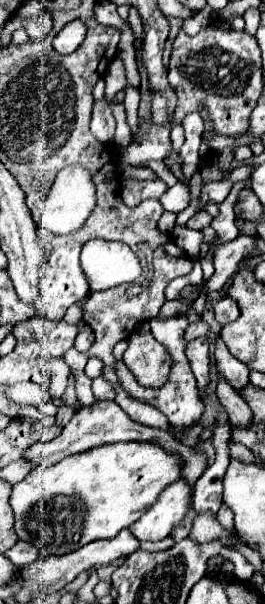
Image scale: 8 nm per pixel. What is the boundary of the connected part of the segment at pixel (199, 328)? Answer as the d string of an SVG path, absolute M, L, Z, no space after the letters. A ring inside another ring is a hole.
M196 322L196 324L190 324L190 326L186 328L184 338L186 338L186 344L188 344L190 340L194 340L194 338L198 338L198 336L206 336L206 334L208 334L208 326L206 326L204 322Z

